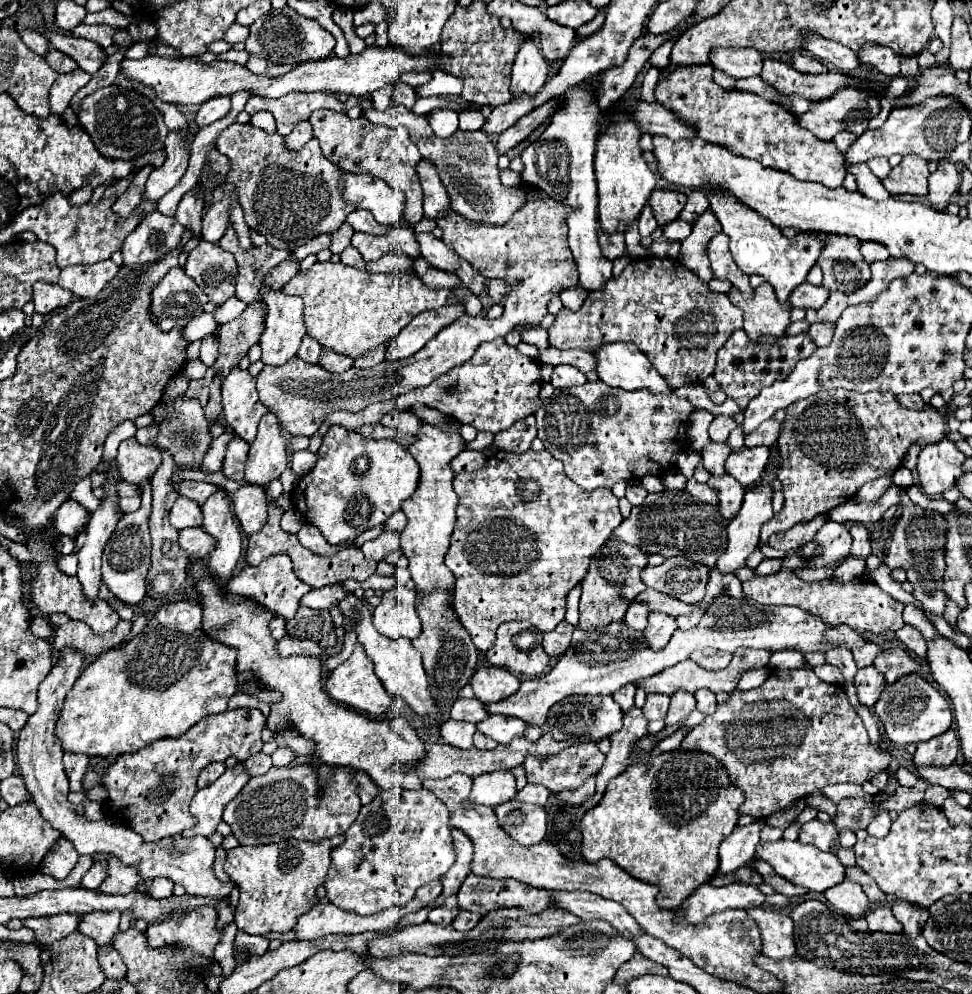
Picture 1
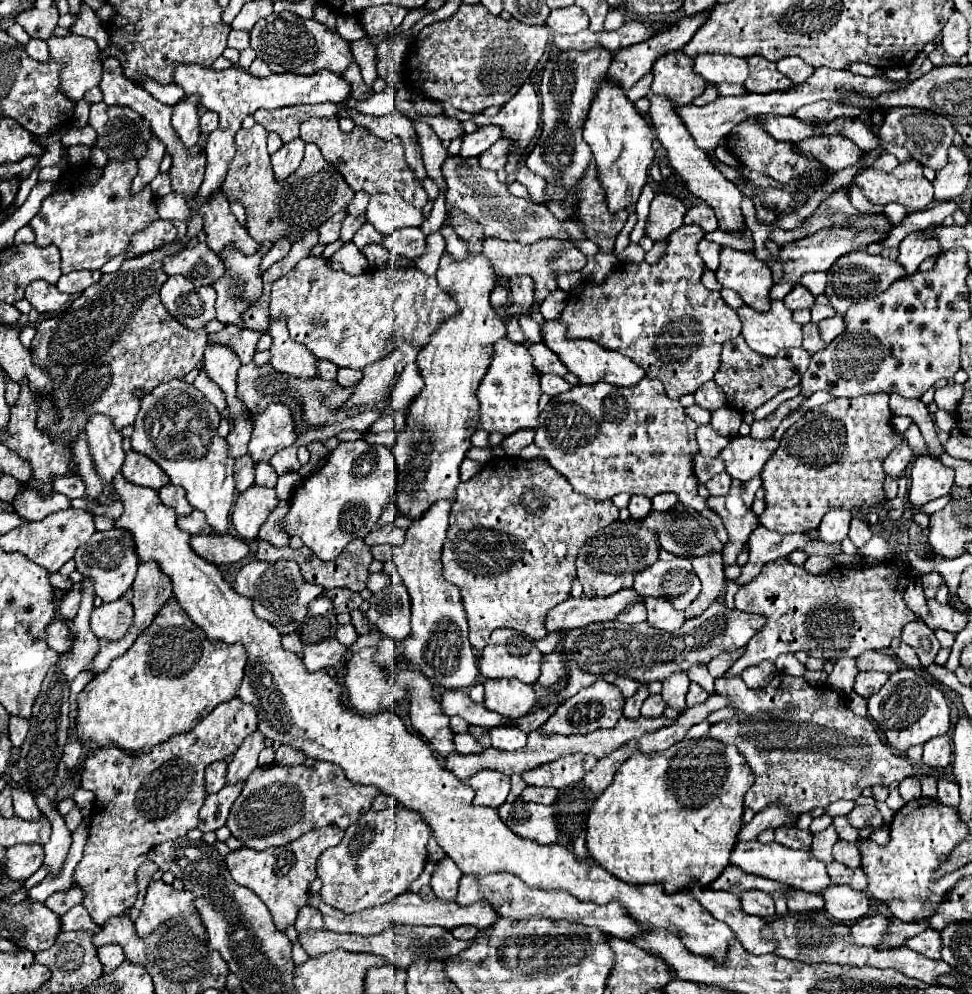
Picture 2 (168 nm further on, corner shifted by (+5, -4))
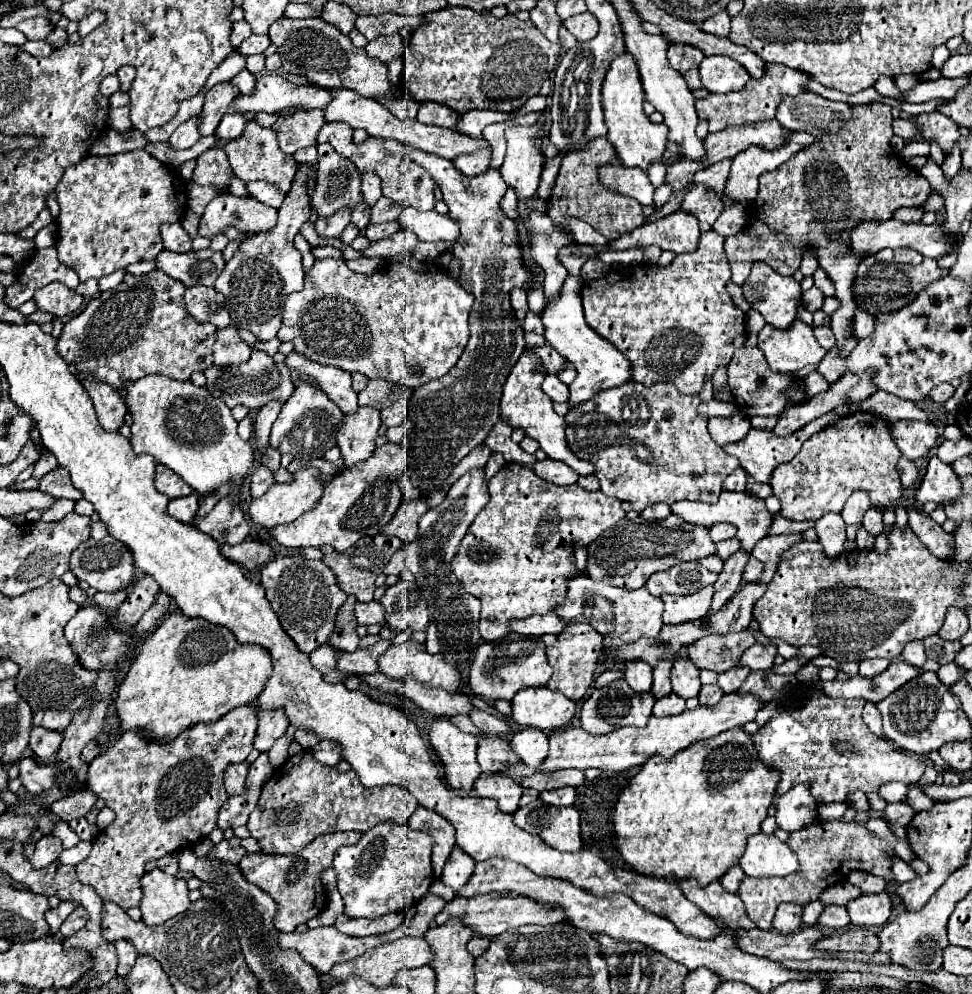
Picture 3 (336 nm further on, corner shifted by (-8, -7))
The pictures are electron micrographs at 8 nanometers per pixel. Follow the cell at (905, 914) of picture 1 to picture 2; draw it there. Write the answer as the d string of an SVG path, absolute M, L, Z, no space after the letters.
M928 928L924 934L914 936L906 942L906 946L914 952L920 952L932 960L940 960L940 948L942 948L942 938L938 932L934 932L932 928Z

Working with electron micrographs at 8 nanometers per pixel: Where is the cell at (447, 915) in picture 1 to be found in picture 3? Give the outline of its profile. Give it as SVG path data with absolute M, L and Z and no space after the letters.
M453 847L445 867L443 867L443 875L441 875L441 883L451 887L455 893L459 893L469 877L473 875L473 867L475 867L475 861L471 857L467 857L467 853L459 851L457 847Z

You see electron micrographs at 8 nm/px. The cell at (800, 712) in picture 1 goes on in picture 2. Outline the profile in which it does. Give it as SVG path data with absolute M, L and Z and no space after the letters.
M778 674L768 686L752 690L740 676L722 676L714 682L714 688L720 696L728 698L730 706L736 710L736 716L728 722L714 724L708 736L724 744L734 744L750 764L756 782L746 792L744 804L754 812L768 808L774 800L780 800L784 808L802 814L818 806L828 806L836 800L856 800L866 786L888 786L916 774L906 756L896 756L892 748L880 740L874 724L868 718L860 718L850 712L844 694L824 684L812 686L804 678Z

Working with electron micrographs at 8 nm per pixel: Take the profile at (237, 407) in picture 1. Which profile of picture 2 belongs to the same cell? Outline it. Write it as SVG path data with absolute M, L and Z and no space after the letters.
M208 342L204 350L204 372L210 380L214 380L228 400L228 412L230 418L238 418L240 414L248 412L244 404L236 398L236 372L240 368L240 360L234 350L230 350L224 344Z

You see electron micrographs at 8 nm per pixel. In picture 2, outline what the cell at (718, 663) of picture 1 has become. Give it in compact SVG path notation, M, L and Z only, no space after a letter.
M738 648L738 650L734 650L734 652L722 652L720 656L712 658L712 660L708 662L710 674L712 674L714 678L724 676L724 674L730 670L730 666L738 660L738 656L742 656L742 652L744 652L744 648Z

